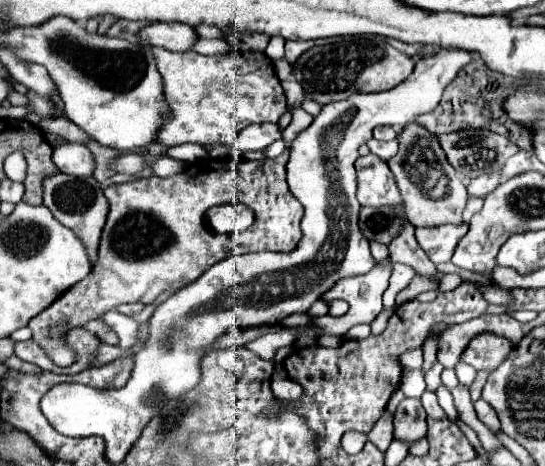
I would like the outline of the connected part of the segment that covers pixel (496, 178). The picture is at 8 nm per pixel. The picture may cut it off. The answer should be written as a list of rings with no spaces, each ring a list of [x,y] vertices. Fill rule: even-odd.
[[[493,171],[493,173],[487,173],[487,175],[481,175],[477,179],[473,179],[467,187],[469,195],[475,195],[475,197],[485,197],[487,193],[491,193],[497,185],[501,183],[501,171]]]

